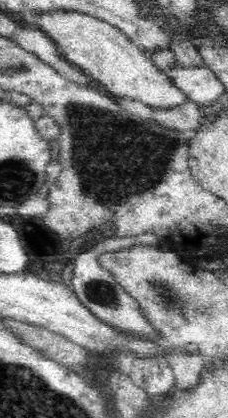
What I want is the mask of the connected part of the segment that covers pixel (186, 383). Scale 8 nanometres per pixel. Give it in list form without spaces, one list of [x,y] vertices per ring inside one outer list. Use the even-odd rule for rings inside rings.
[[[172,348],[166,356],[166,362],[171,366],[174,373],[176,386],[181,390],[193,390],[199,384],[199,378],[205,370],[202,356],[178,352]]]

